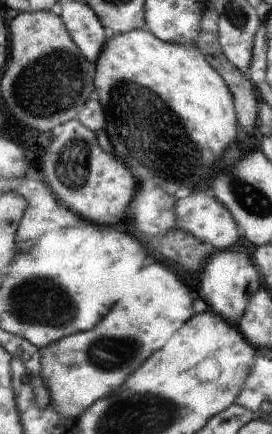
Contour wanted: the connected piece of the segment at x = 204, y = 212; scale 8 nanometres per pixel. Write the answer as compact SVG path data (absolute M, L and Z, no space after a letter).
M202 190L194 192L193 195L186 196L185 199L176 200L177 224L176 228L185 230L194 237L199 238L206 244L218 250L228 250L236 244L238 240L238 225L232 213L216 198L208 198L202 194Z

